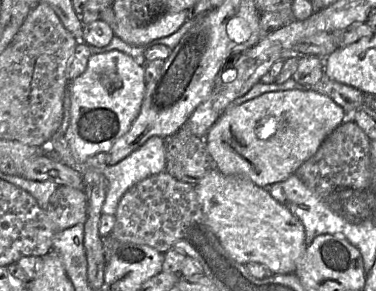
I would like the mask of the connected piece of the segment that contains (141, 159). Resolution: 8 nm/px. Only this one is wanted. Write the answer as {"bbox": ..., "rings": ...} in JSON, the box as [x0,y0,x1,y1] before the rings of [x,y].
{"bbox":[102,136,166,215],"rings":[[[160,136],[149,138],[119,163],[103,167],[108,188],[102,213],[115,215],[121,198],[130,188],[161,172],[166,172],[166,154],[165,139]]]}

